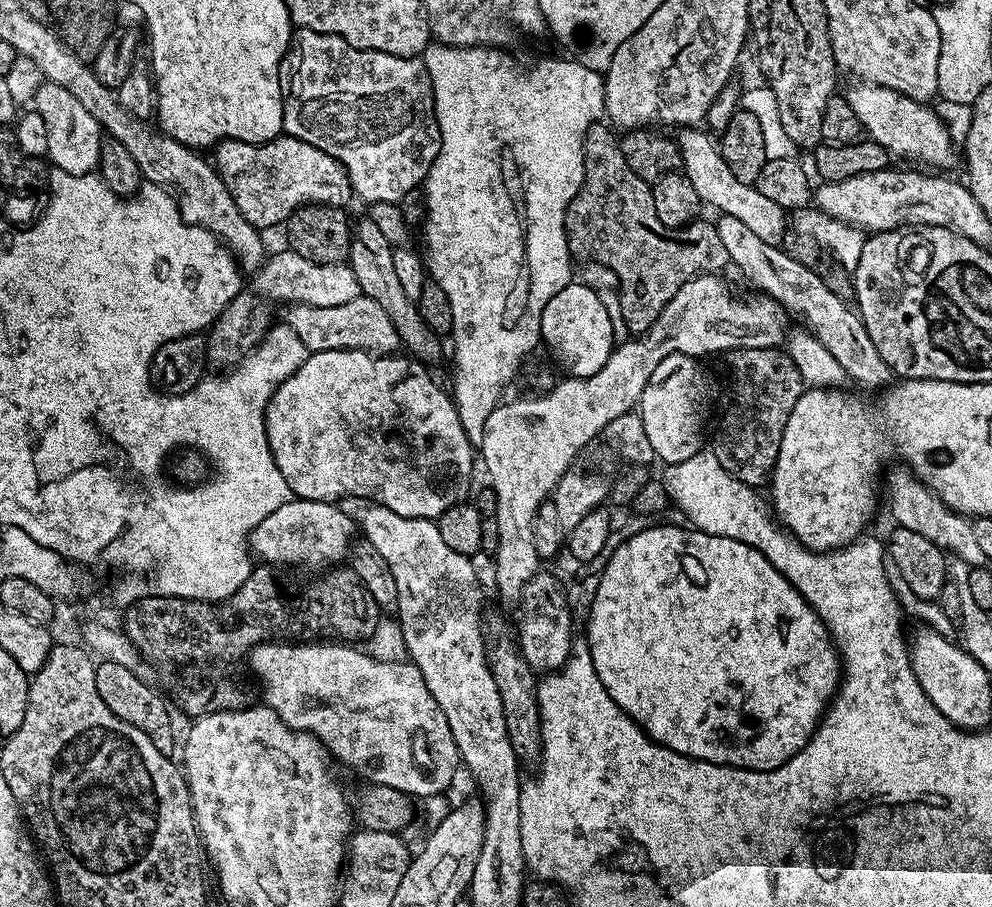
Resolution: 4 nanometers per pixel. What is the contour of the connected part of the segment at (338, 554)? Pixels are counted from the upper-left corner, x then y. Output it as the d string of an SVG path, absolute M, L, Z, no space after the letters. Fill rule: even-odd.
M290 498L282 506L278 506L274 514L262 518L262 522L258 522L258 526L253 528L250 548L257 557L260 555L272 564L301 564L304 568L324 570L339 565L339 560L344 555L344 559L349 555L354 544L352 524L354 528L354 520L335 503Z

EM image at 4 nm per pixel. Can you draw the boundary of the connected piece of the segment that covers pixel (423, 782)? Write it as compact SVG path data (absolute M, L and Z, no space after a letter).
M261 642L255 645L248 653L246 662L252 666L253 672L260 678L264 686L263 703L278 714L278 718L287 728L293 728L295 732L310 732L316 736L328 749L333 757L336 756L348 768L353 768L360 776L365 776L366 781L382 786L394 787L398 791L408 794L412 798L418 796L436 796L444 792L452 784L456 776L456 767L461 767L462 761L459 752L456 751L456 743L450 734L450 726L446 722L446 714L442 714L442 706L434 702L418 666L407 659L379 660L369 654L367 650L358 649L348 642L332 642L336 644L268 644Z

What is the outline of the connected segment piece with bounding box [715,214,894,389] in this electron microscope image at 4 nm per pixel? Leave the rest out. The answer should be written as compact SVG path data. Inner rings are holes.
M722 214L715 221L718 236L726 247L729 261L758 288L761 293L776 300L791 315L806 318L812 334L833 354L850 379L870 388L887 387L894 378L882 356L875 349L870 334L859 313L826 284L825 280L810 267L754 234L738 218Z

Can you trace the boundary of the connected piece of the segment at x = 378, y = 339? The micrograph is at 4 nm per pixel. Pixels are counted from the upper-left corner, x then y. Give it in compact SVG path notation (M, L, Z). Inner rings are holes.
M360 295L358 298L354 298L354 302L346 302L342 306L334 306L333 308L327 306L313 306L311 304L293 304L287 309L288 320L286 320L287 327L294 330L294 334L298 334L298 338L302 338L302 342L306 342L309 353L314 352L325 352L326 350L342 350L343 348L354 348L362 352L371 352L373 354L392 354L401 347L401 343L398 336L398 331L395 330L394 324L390 322L389 315L386 314L385 310L379 306L378 302L372 301L370 297Z

